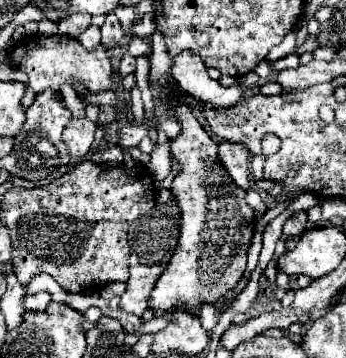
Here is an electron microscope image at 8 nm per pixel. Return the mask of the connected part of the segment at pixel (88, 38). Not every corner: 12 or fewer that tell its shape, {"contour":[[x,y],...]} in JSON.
{"contour":[[90,25],[78,37],[86,49],[100,43],[100,27]]}

